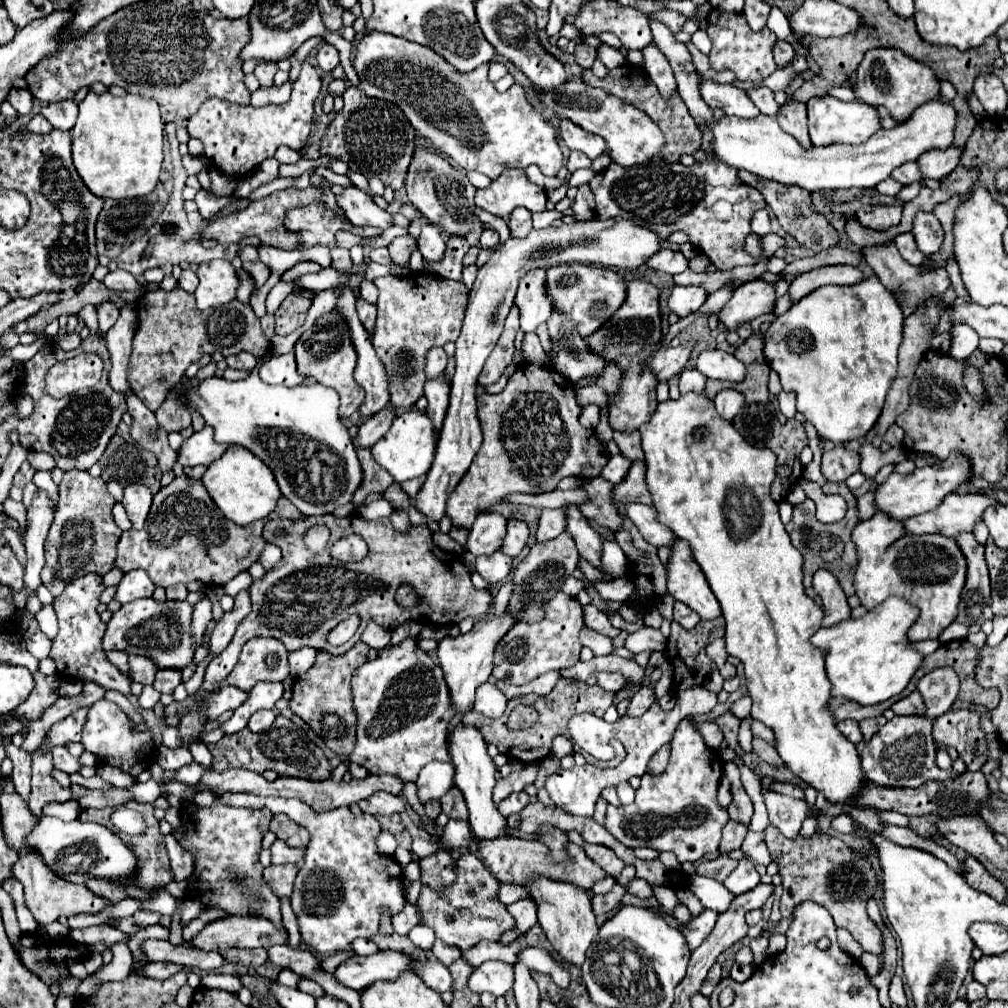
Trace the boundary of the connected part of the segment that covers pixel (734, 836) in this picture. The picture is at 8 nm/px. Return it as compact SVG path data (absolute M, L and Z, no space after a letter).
M728 821L722 829L722 841L720 841L720 853L730 853L730 851L736 851L742 847L742 841L748 833L748 827L742 825L742 823L736 823L736 821Z

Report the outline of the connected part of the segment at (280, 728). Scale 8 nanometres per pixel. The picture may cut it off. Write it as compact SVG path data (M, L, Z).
M278 715L274 725L270 727L270 731L264 733L252 733L248 727L232 733L232 735L224 735L216 745L210 745L210 753L212 753L212 769L214 771L226 771L226 769L248 769L254 773L264 773L264 771L276 771L280 777L298 777L298 779L310 779L310 781L326 781L332 777L332 763L328 761L328 757L322 753L322 749L306 739L302 739L298 735L298 731L294 731L292 721Z

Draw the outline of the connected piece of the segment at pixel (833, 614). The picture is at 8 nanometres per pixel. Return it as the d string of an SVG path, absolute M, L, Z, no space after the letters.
M826 569L816 571L812 587L822 599L822 607L824 607L822 627L832 627L844 619L850 619L850 607L846 603L846 595L830 571Z

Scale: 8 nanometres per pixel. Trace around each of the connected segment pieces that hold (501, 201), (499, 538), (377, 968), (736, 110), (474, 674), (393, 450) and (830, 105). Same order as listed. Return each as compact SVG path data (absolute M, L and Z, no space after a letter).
M506 169L490 187L476 191L476 205L502 219L508 219L516 207L544 211L546 199L546 191L534 185L522 169Z
M484 511L476 517L470 537L468 537L468 551L472 555L492 555L502 547L506 535L506 517L496 511Z
M378 951L368 957L350 957L336 969L336 979L356 991L364 991L376 981L394 981L414 969L414 957L402 951Z
M702 79L700 91L702 91L704 101L710 107L718 107L726 115L736 115L736 117L744 117L744 119L760 115L758 107L754 107L754 103L748 99L746 91L742 91L734 85L720 85L720 83Z
M504 611L502 615L488 615L486 619L480 619L472 627L472 631L468 631L466 635L460 635L456 639L446 637L438 645L440 667L444 671L444 679L446 679L448 687L450 687L454 707L460 713L466 713L466 711L470 711L474 707L474 691L476 691L476 687L480 687L482 683L486 683L488 677L490 677L490 673L492 673L494 649L498 645L498 639L502 639L502 635L506 635L506 631L510 631L510 627L514 623L516 623L516 619L508 611Z
M408 409L402 415L398 415L390 431L378 443L372 445L372 455L394 477L394 481L404 483L408 479L428 473L434 459L434 449L436 449L436 429L430 417L424 411Z
M828 95L814 97L808 101L808 131L814 145L832 145L832 143L858 145L858 143L864 143L878 129L880 129L878 113L866 103L860 103L860 101L844 103Z

